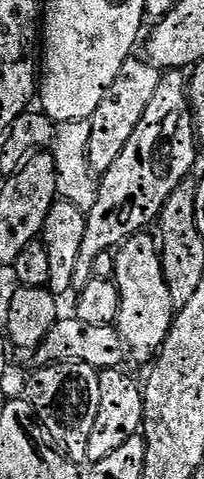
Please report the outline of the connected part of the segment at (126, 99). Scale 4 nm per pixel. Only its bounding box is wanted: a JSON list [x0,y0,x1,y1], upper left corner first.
[87,59,160,174]

